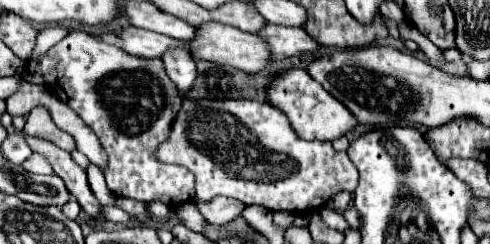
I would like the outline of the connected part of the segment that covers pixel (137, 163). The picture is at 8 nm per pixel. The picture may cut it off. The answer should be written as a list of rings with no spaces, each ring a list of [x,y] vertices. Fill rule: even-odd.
[[[74,29],[70,31],[58,45],[54,45],[48,53],[38,57],[36,73],[44,77],[48,89],[64,101],[76,115],[96,133],[102,149],[108,155],[108,165],[104,169],[106,185],[114,197],[128,197],[136,201],[162,201],[164,205],[178,207],[194,199],[194,173],[182,165],[166,165],[154,159],[154,149],[162,143],[170,133],[170,123],[176,117],[180,107],[178,87],[170,81],[164,71],[164,63],[160,59],[142,59],[134,57],[116,45],[108,45],[86,31]]]

